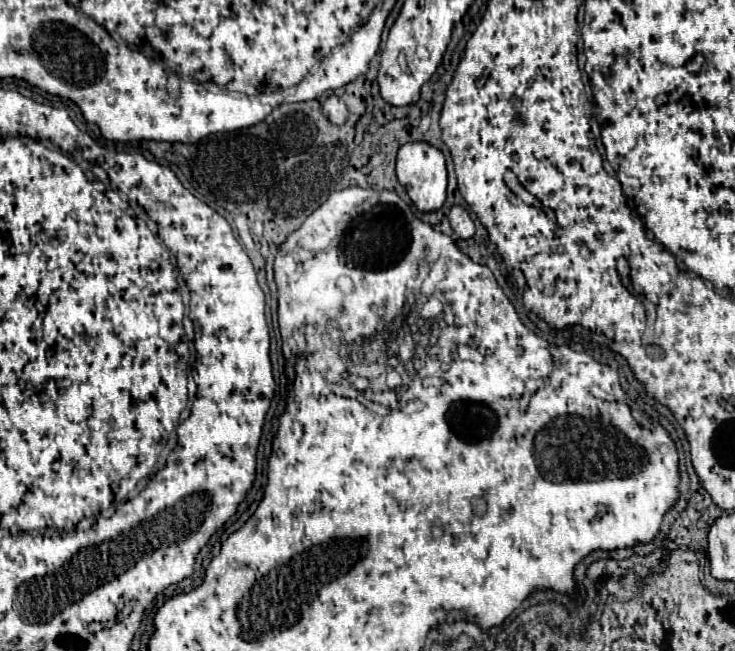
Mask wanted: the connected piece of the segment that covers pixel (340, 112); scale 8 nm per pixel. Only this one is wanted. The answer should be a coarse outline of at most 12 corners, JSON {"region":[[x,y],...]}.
{"region":[[331,94],[323,112],[333,124],[345,124],[347,106]]}

